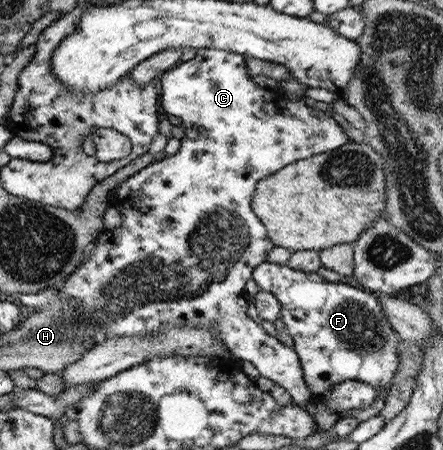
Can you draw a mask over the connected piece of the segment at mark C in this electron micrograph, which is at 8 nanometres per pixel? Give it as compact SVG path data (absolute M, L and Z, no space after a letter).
M204 48L197 49L194 56L187 61L181 62L176 67L172 66L167 69L160 77L160 107L163 113L174 115L181 121L181 127L184 129L184 135L179 139L180 145L178 151L172 155L164 157L160 161L146 165L144 169L140 169L136 174L126 177L111 191L110 206L115 213L120 213L121 224L110 230L105 230L99 234L97 239L88 246L88 254L90 257L82 266L76 268L67 279L62 283L57 294L57 299L61 302L68 302L73 311L67 314L63 319L63 324L70 322L73 326L80 326L83 329L81 336L83 340L88 338L96 343L110 340L115 337L124 336L147 336L153 334L160 326L168 325L185 325L185 328L198 326L204 330L210 330L224 344L224 347L237 360L244 360L251 364L260 377L269 379L278 387L286 390L292 399L292 403L302 406L304 402L312 399L304 381L302 381L302 373L299 359L296 352L288 346L284 346L275 337L264 331L260 322L253 320L245 312L249 299L244 293L244 284L251 278L252 269L259 263L262 263L272 249L272 242L266 237L264 225L256 217L251 210L251 199L255 190L256 182L272 173L276 173L278 169L282 169L285 165L294 163L295 161L330 151L344 145L347 142L345 133L341 127L334 122L334 119L320 110L312 109L304 104L304 100L293 101L285 99L278 91L265 90L257 86L250 80L250 73L246 71L244 58L237 53L230 53L221 49Z

